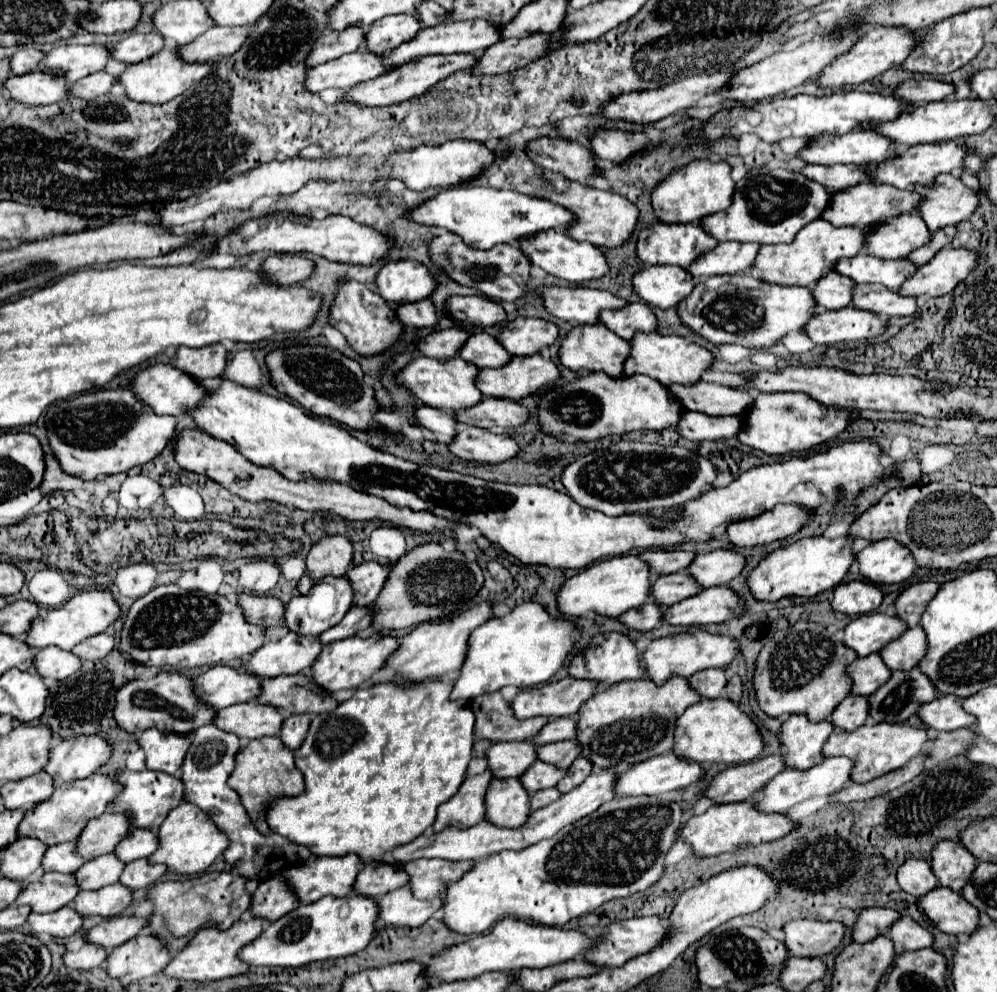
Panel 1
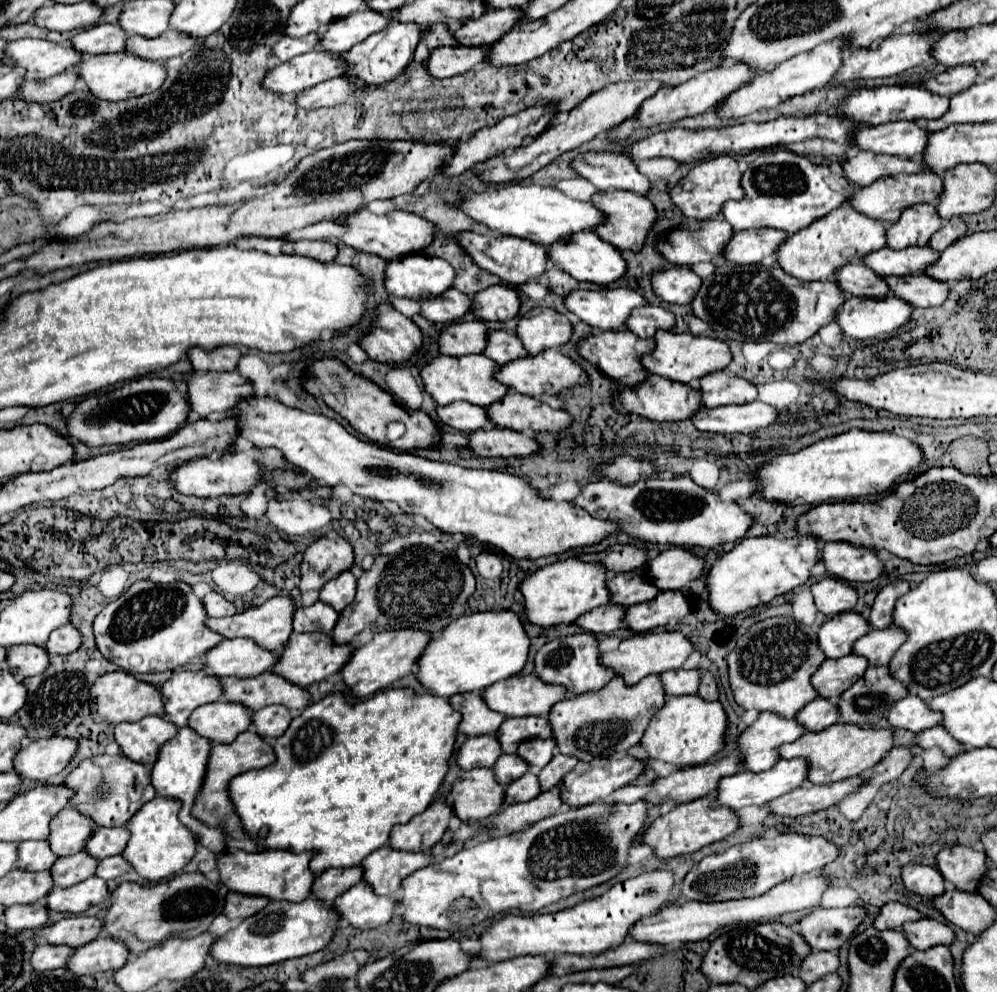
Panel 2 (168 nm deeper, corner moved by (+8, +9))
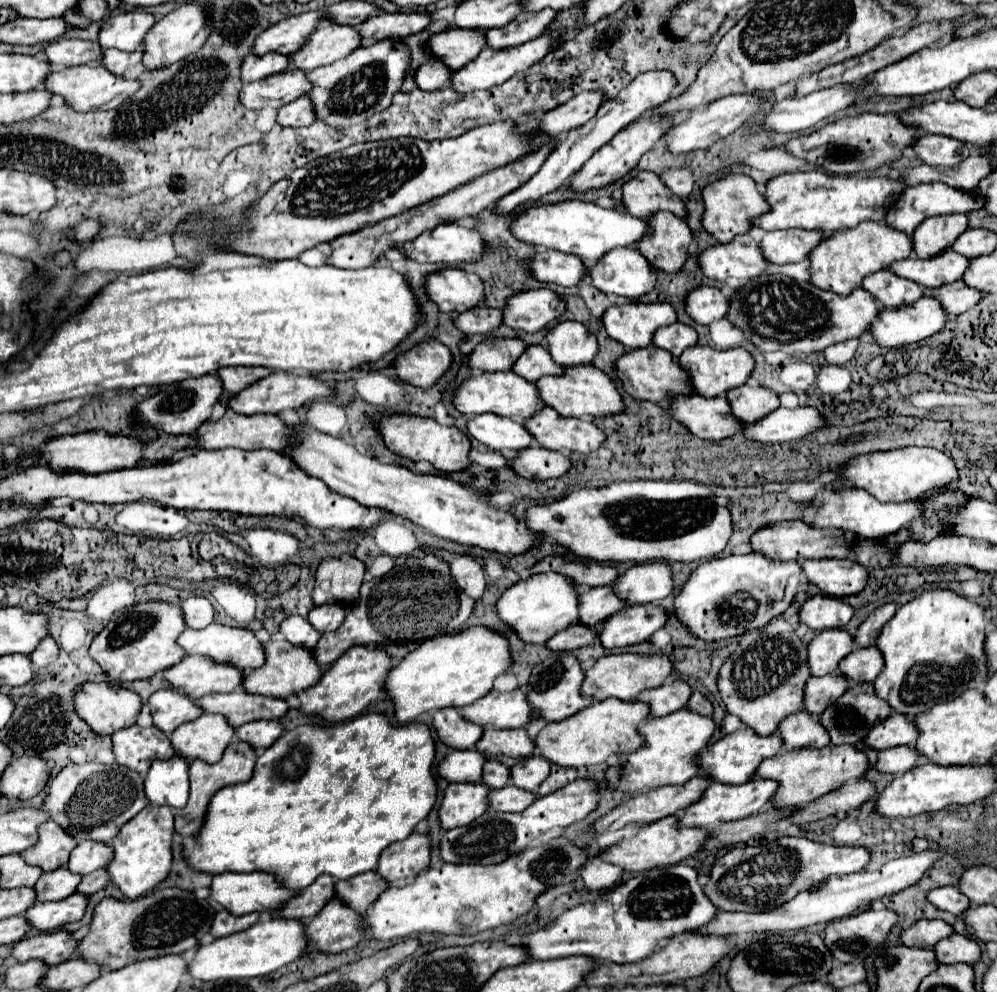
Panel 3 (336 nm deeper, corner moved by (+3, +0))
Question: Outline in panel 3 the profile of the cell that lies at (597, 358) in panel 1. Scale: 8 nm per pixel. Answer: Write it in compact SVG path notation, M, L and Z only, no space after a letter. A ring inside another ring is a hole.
M649 346L649 348L637 348L627 350L617 362L617 378L623 382L625 392L633 396L635 400L649 400L649 402L663 402L679 394L691 394L691 386L687 384L687 374L677 366L671 352L665 352L663 348Z

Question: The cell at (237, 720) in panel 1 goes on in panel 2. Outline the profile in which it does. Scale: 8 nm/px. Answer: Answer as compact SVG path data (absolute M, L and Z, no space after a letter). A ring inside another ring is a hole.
M214 701L194 709L188 727L214 743L232 743L236 735L250 727L250 717L250 711L240 703Z

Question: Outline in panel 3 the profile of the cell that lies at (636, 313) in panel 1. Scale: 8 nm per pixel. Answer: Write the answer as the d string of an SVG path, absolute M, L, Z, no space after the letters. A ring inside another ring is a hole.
M681 322L669 324L665 328L659 328L653 334L653 344L663 350L669 350L673 358L679 358L685 348L697 344L697 332L691 326L681 324Z

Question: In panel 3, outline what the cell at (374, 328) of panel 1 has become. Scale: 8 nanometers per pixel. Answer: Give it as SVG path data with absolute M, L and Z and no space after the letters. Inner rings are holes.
M427 338L405 354L399 354L393 362L397 378L405 384L431 388L451 364L451 352L435 338Z

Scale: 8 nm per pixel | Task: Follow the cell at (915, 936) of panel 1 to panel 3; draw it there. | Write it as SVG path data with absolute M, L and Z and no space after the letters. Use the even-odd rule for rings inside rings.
M953 934L947 936L945 940L937 942L937 948L933 948L937 954L937 962L941 964L957 964L957 962L965 962L965 964L975 964L981 956L981 948L973 938L961 936L961 934Z

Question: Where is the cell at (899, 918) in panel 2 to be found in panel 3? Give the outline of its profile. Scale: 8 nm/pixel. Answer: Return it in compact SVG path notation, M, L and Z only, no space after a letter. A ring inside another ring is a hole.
M919 920L917 924L905 928L901 932L901 942L909 948L927 948L935 946L941 938L947 938L953 934L953 928L943 920Z

